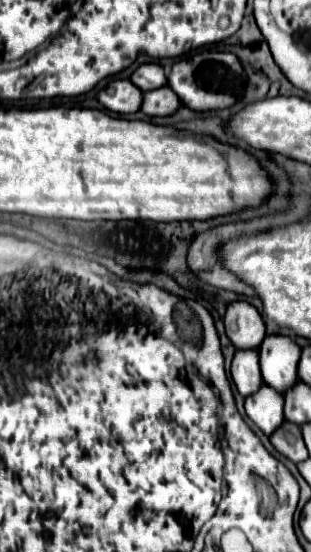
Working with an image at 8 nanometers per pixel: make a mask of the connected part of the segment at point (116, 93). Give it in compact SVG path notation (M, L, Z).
M112 80L104 90L96 94L96 100L116 114L132 114L140 108L142 92L128 80Z

